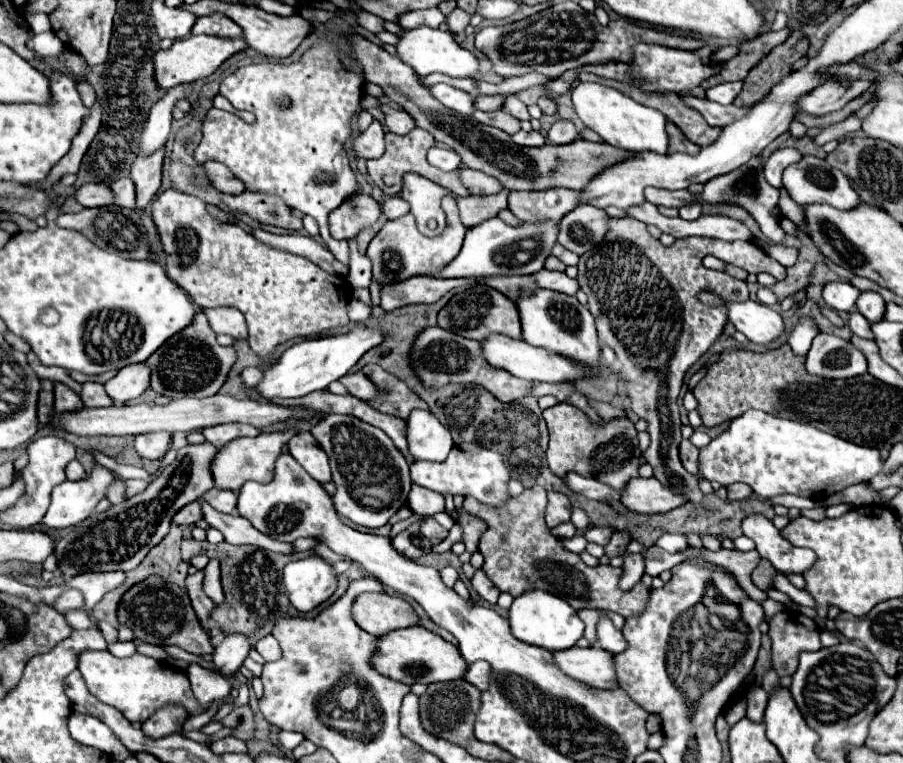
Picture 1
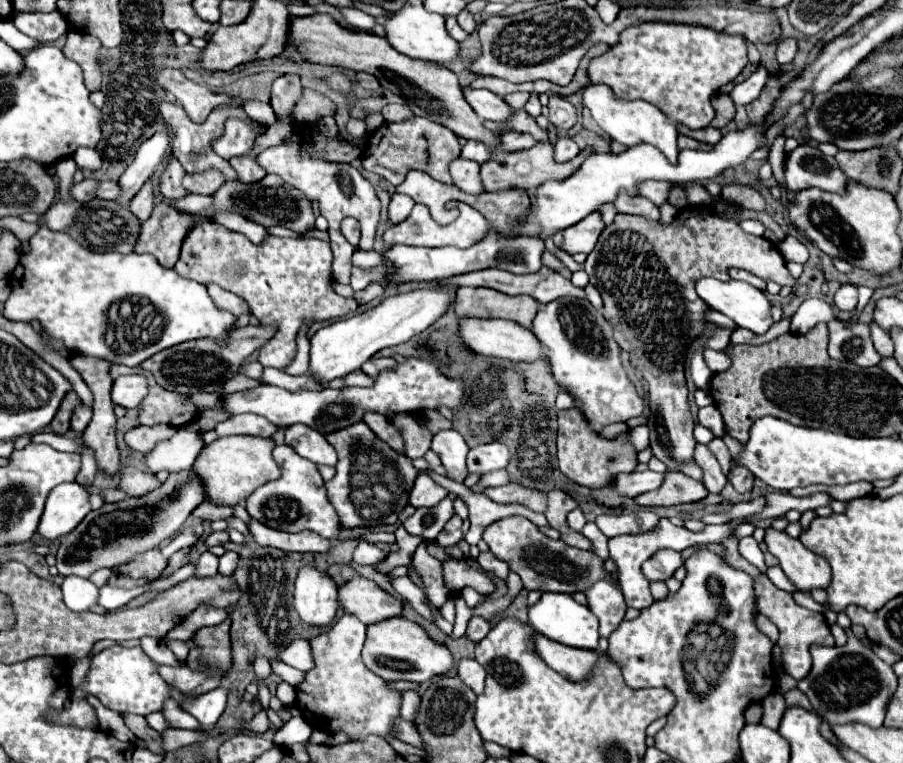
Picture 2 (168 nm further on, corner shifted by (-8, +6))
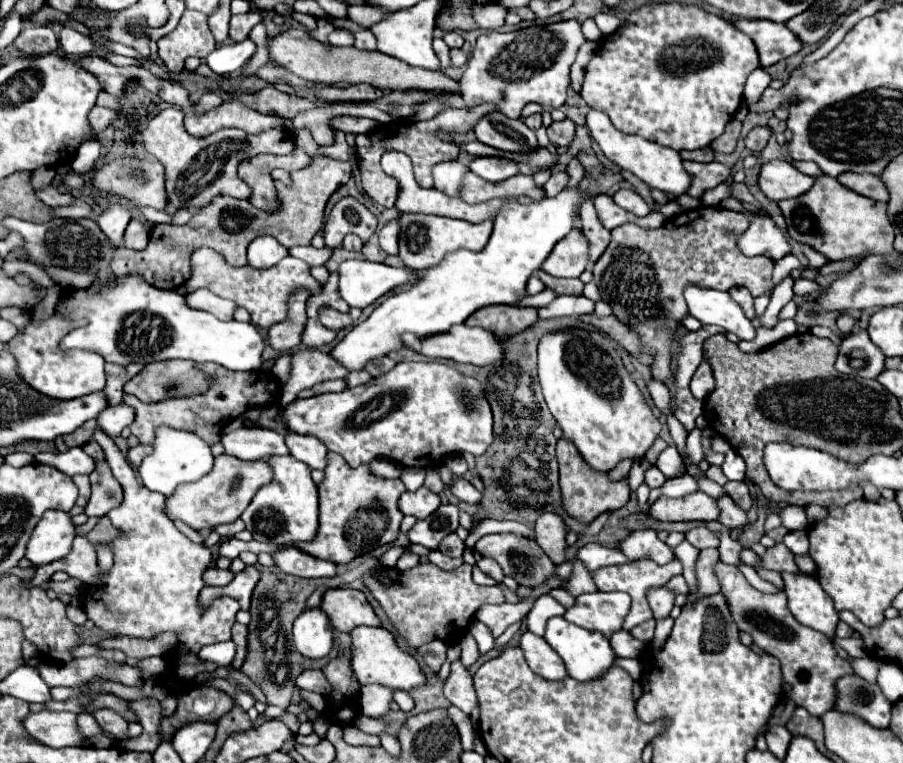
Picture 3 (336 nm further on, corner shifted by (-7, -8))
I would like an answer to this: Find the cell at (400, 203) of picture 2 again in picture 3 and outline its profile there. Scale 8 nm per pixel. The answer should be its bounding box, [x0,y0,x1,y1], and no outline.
[379,219,399,255]

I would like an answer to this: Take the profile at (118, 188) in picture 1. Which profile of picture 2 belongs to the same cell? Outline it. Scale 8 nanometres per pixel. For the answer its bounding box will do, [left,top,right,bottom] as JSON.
[98,181,120,199]

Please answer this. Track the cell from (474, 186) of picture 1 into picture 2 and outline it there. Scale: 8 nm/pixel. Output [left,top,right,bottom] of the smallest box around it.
[450,157,484,195]

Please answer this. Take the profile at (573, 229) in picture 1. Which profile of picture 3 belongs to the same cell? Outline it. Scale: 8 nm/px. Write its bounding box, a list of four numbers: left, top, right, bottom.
[541,231,587,277]

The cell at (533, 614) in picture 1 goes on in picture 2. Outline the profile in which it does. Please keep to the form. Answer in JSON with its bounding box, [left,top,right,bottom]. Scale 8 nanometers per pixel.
[528,593,598,649]

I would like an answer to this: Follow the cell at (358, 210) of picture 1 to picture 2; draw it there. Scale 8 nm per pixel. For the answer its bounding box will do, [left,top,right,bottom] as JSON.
[342,217,360,247]

